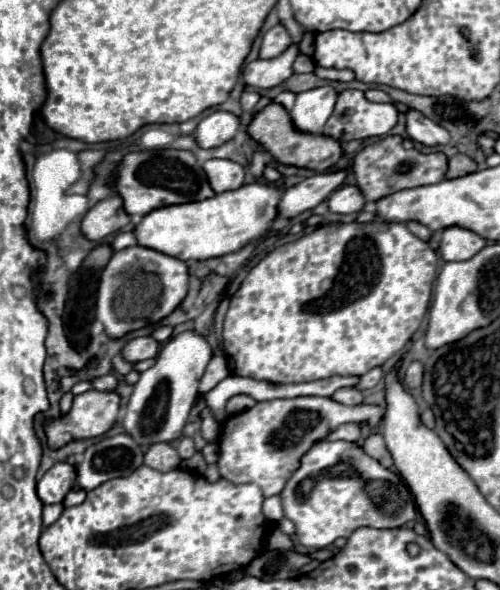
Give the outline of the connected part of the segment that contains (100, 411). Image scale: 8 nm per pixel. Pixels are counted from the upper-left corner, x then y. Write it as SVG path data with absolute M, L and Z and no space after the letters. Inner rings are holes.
M89 390L85 394L75 396L73 406L67 414L63 414L59 418L45 418L43 428L45 428L47 444L51 450L59 450L73 440L87 440L87 438L101 436L117 422L117 416L119 416L119 396L115 392Z

